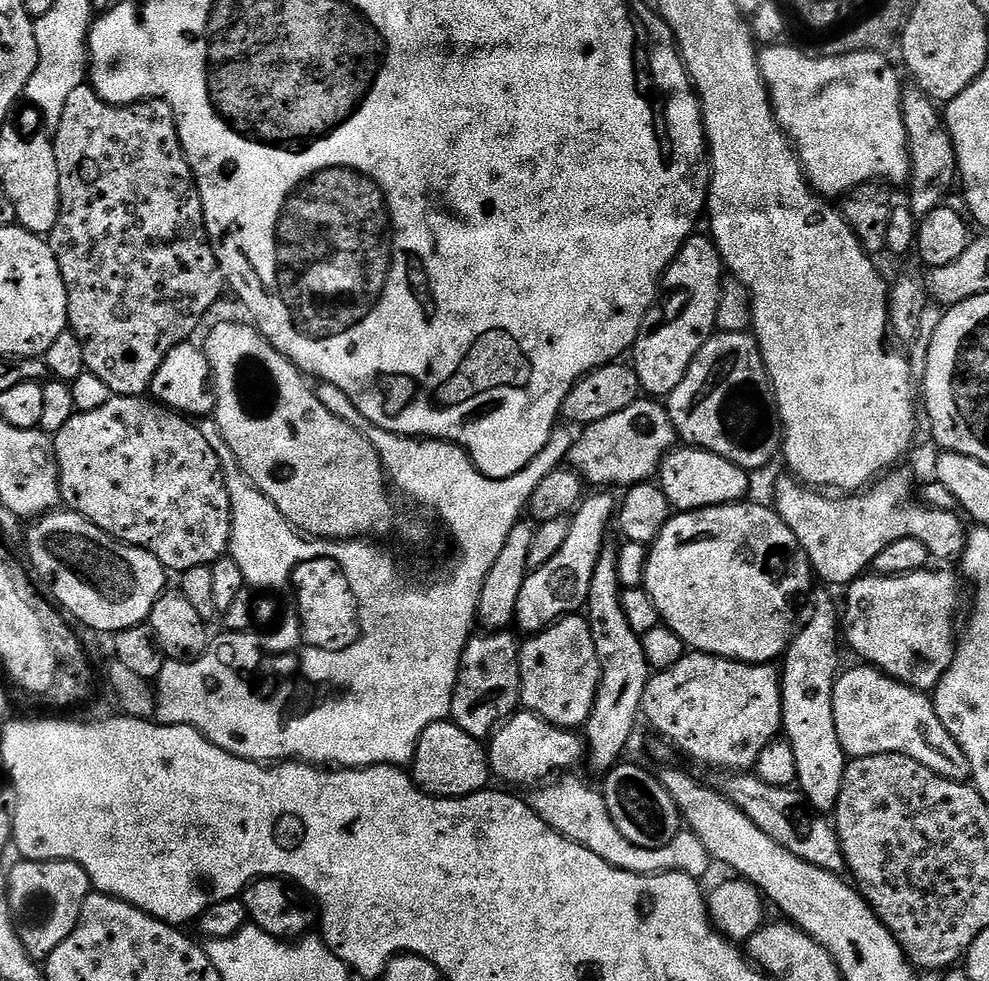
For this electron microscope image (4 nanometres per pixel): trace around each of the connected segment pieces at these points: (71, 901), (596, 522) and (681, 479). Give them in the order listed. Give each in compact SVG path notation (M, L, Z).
M25 860L12 868L8 876L8 901L6 907L16 921L16 934L26 946L26 950L34 958L47 958L66 938L70 938L72 931L80 922L80 911L84 900L90 891L90 881L86 870L81 864L72 860Z
M596 490L585 495L579 508L576 509L568 525L566 542L562 542L562 550L546 562L546 566L531 569L522 586L522 594L518 598L515 627L521 628L525 634L543 632L557 620L579 613L588 603L590 581L594 579L594 568L598 566L598 558L606 547L604 540L608 536L608 523L613 523L618 512L618 500L611 491Z
M680 446L668 453L664 463L660 466L658 483L666 494L668 501L672 503L676 512L696 512L699 508L713 508L719 504L734 504L745 499L748 492L749 473L739 468L734 462L722 458L713 452L707 452L704 448Z

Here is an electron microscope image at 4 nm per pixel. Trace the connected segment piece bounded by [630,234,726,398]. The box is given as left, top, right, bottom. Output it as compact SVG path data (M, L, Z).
M700 235L689 236L676 259L668 267L662 281L662 291L658 296L659 303L646 314L638 338L630 349L630 363L636 369L641 389L652 398L666 398L675 390L678 382L686 378L686 370L690 370L690 362L694 362L698 350L702 350L704 343L717 331L716 315L720 301L720 285L726 279L726 269L723 260L720 259L720 251L716 249L715 240L707 235Z

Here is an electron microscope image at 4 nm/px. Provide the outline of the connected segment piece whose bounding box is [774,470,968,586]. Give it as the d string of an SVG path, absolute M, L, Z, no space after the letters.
M892 470L887 474L881 475L867 490L861 491L859 494L848 494L843 498L844 500L827 500L827 495L821 494L819 491L813 490L811 487L805 486L803 483L797 481L796 477L791 474L783 474L776 480L776 504L774 503L774 510L786 522L786 526L790 526L790 530L794 530L794 534L798 538L798 542L802 546L802 550L806 550L808 561L812 564L812 571L817 577L820 576L828 584L841 584L847 586L853 580L859 580L861 576L865 575L872 568L874 558L878 558L878 554L882 554L882 550L886 550L886 546L890 546L890 542L898 542L902 538L914 538L918 542L922 542L922 546L926 546L929 555L936 561L938 560L954 560L956 561L963 555L965 550L965 542L967 540L968 528L964 526L965 521L956 512L946 512L940 509L928 507L927 504L921 502L914 495L912 497L912 486L914 487L913 473L906 470L906 472L896 472L900 470Z

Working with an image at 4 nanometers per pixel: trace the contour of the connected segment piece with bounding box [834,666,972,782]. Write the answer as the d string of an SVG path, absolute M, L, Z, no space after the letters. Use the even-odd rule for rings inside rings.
M871 666L841 671L834 686L834 722L838 738L849 757L909 756L947 780L967 781L972 767L966 754L942 726L935 703L925 693L893 680Z

